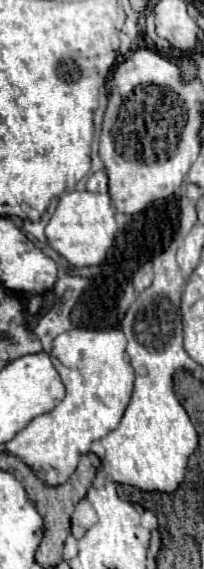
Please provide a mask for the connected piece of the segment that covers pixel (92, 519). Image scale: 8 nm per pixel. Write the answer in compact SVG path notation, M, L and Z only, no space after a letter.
M82 498L76 504L74 514L72 514L72 534L76 538L80 538L94 524L96 524L96 510L94 510L94 506L86 498Z

